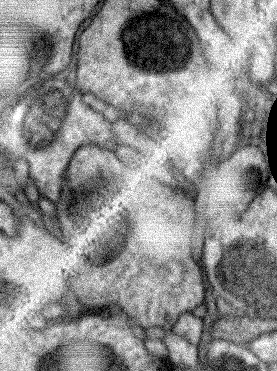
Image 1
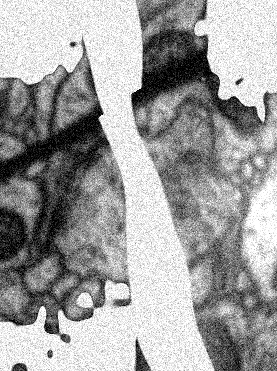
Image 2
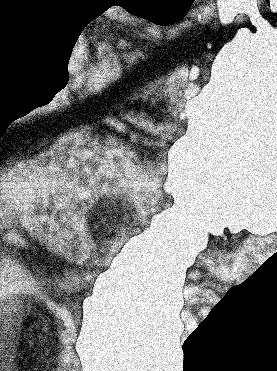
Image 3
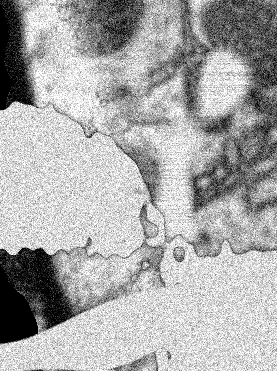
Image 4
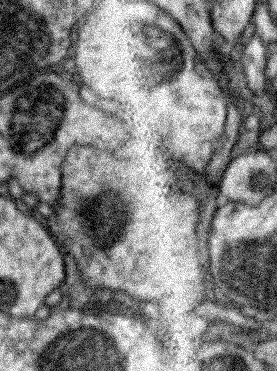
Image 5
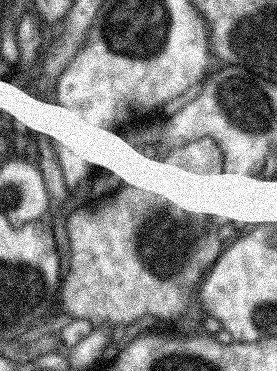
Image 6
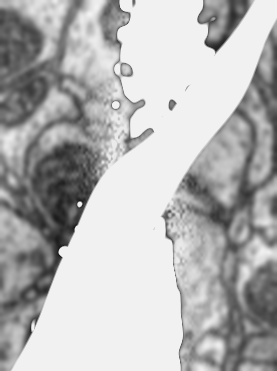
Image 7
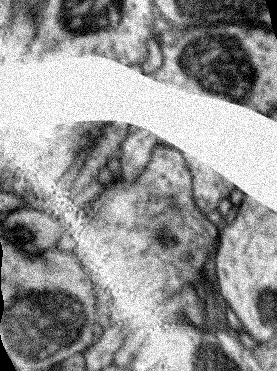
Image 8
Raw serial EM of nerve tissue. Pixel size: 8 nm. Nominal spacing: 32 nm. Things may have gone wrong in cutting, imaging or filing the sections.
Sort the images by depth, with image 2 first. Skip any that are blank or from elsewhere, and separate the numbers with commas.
2, 8, 3, 5, 6, 4, 1, 7

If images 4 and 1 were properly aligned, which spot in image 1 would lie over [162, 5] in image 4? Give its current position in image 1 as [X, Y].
[100, 35]

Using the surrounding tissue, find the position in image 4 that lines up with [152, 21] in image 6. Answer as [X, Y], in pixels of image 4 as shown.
[114, 18]

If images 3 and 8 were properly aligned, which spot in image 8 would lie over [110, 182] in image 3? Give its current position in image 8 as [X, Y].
[137, 219]

